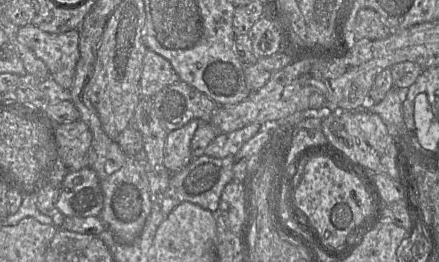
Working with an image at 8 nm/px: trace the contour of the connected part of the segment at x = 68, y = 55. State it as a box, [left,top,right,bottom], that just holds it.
[18,26,79,89]

